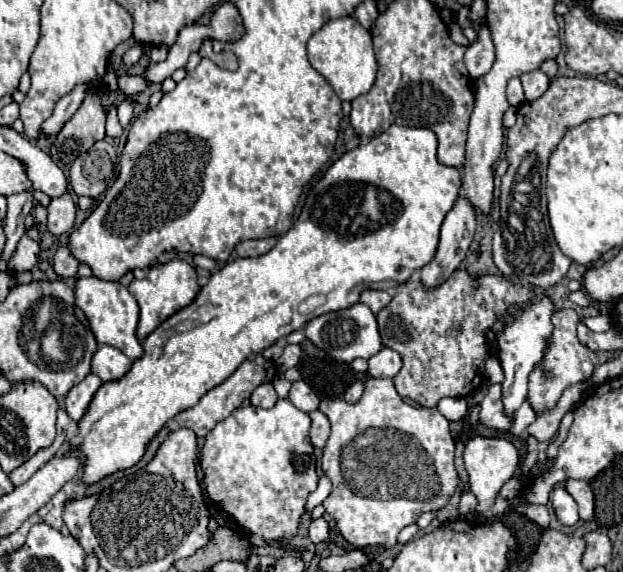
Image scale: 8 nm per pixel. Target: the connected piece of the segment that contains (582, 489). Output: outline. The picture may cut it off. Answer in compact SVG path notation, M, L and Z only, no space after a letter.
M571 478L571 480L567 480L565 488L575 498L575 502L579 504L581 520L591 520L593 518L593 490L591 490L589 482Z

